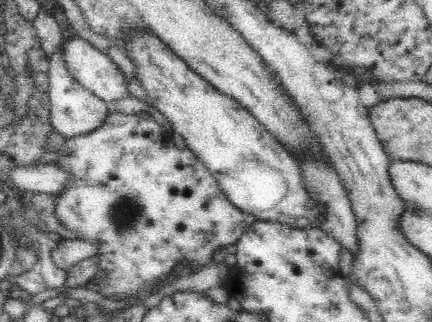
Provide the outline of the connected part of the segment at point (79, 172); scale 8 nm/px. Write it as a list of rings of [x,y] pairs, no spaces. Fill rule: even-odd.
[[[110,111],[104,119],[103,125],[96,127],[92,132],[70,138],[58,150],[57,154],[49,157],[49,160],[72,173],[72,182],[68,184],[68,187],[61,194],[55,195],[56,217],[58,217],[58,221],[64,227],[76,233],[76,239],[98,243],[98,252],[94,254],[94,258],[96,258],[96,271],[93,273],[92,279],[95,279],[97,276],[105,276],[105,279],[101,283],[101,289],[98,292],[102,293],[106,298],[120,300],[128,297],[136,298],[138,295],[149,296],[150,291],[152,291],[152,294],[158,292],[160,289],[158,286],[168,284],[172,277],[179,275],[179,270],[184,265],[188,265],[190,271],[196,272],[199,268],[214,263],[212,258],[214,251],[222,248],[222,246],[235,244],[240,236],[244,234],[244,231],[248,230],[254,224],[254,221],[256,221],[251,214],[241,212],[240,209],[228,200],[228,197],[224,197],[216,179],[207,169],[207,166],[188,147],[178,149],[174,145],[174,141],[172,141],[172,133],[162,130],[153,116],[146,112],[124,114]]]

